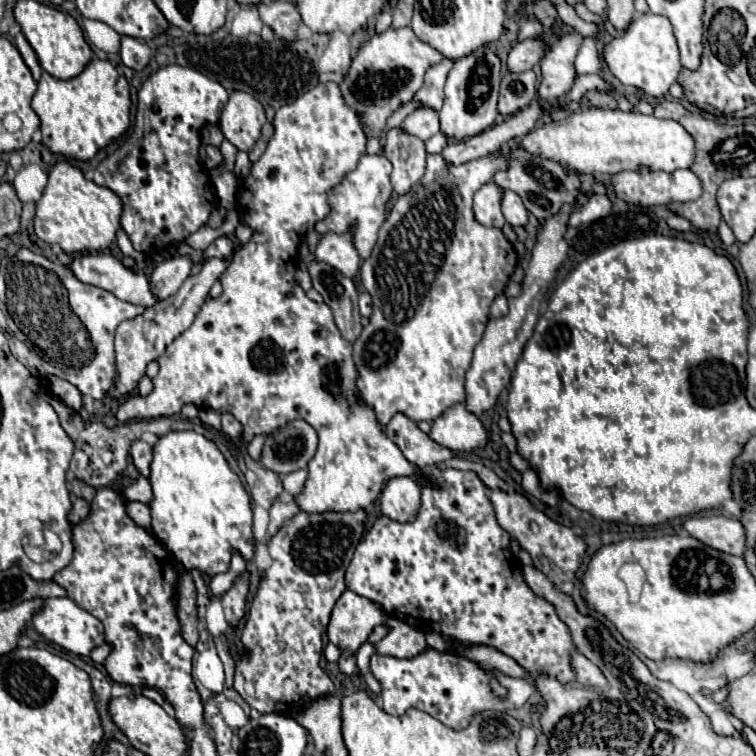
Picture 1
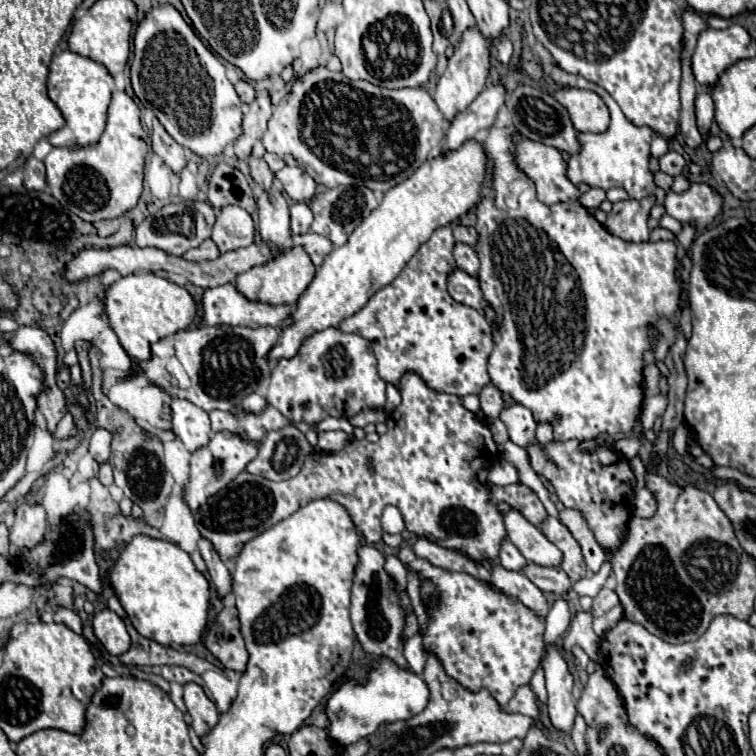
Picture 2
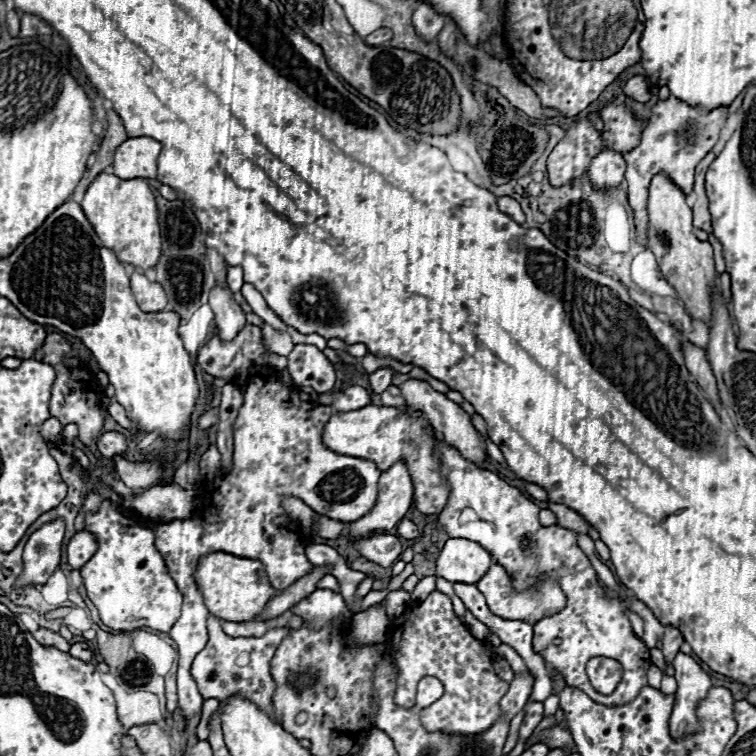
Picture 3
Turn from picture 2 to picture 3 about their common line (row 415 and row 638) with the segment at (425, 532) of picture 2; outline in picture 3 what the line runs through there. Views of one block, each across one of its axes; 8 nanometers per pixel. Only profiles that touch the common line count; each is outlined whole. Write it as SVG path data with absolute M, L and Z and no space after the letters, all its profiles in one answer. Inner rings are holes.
M434 590L424 602L408 604L392 624L396 628L396 641L390 638L389 651L397 674L396 704L412 708L416 684L424 676L434 676L444 684L444 694L420 710L420 722L428 732L444 730L448 734L472 736L496 722L500 716L498 702L508 692L508 684L494 674L490 650L456 618L446 594Z

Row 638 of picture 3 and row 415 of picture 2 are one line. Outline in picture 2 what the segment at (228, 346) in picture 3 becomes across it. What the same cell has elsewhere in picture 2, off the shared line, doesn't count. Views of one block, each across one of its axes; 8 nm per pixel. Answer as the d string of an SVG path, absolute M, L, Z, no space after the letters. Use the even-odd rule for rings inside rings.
M174 398L172 400L172 424L174 434L184 442L184 446L194 452L210 440L210 418L202 408L196 408L192 402Z

